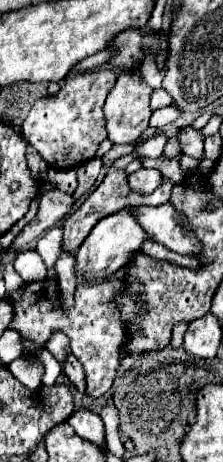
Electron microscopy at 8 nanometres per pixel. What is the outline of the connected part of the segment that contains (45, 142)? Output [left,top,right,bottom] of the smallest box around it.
[22,68,116,170]

